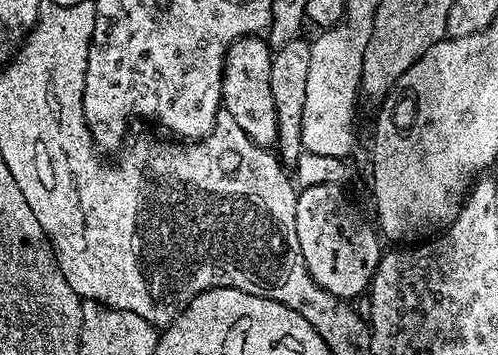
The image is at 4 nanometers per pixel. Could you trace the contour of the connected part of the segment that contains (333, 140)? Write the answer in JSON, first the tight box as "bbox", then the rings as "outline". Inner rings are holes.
{"bbox":[304,16,376,160],"outline":[[[346,16],[344,23],[336,28],[332,28],[321,33],[318,41],[312,44],[312,70],[308,73],[308,98],[304,98],[304,146],[307,152],[312,154],[324,154],[326,158],[340,158],[346,160],[349,152],[354,148],[354,111],[358,108],[358,96],[362,92],[362,67],[366,51],[370,45],[370,39],[376,26],[376,16]]]}

